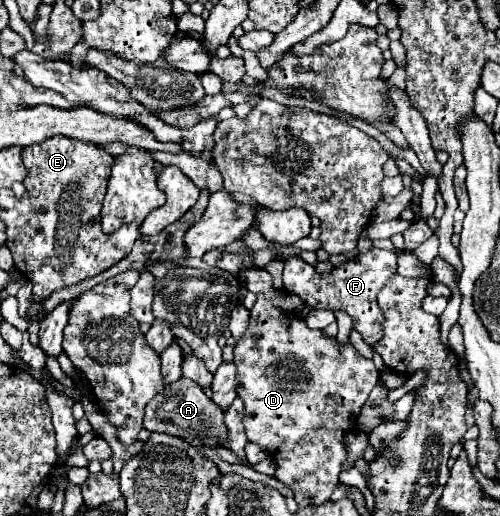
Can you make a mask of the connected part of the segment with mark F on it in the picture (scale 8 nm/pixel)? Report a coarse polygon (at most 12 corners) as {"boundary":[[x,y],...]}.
{"boundary":[[371,248],[319,276],[285,260],[285,290],[311,308],[345,310],[367,344],[383,332],[377,292],[397,254]]}

